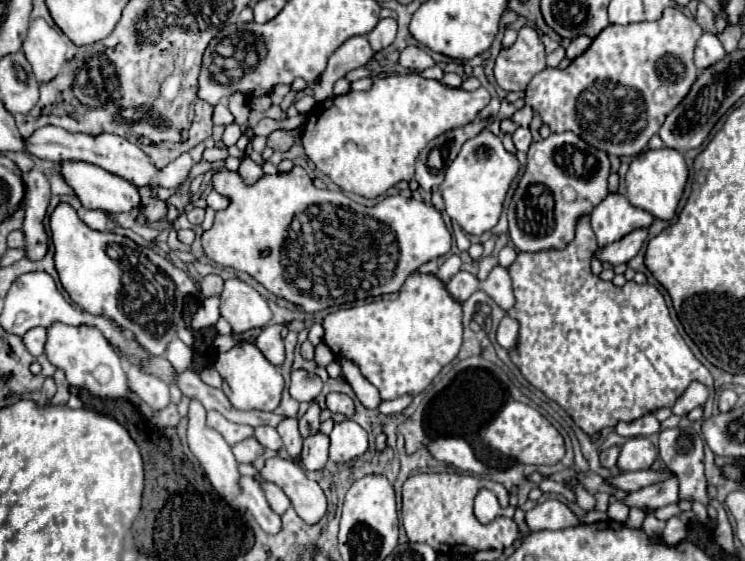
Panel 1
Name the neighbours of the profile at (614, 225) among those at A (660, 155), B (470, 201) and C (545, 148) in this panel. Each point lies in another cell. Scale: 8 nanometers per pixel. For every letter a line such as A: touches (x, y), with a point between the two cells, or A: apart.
A: touches (637, 206)
B: apart
C: touches (598, 203)

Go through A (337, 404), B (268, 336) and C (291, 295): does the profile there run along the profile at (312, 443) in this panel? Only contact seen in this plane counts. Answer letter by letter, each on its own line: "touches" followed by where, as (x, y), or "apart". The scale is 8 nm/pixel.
A: apart
B: apart
C: apart

